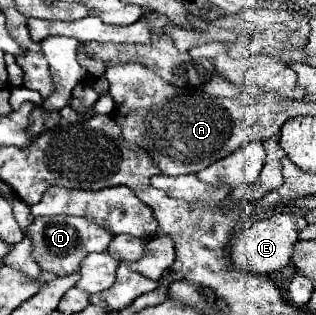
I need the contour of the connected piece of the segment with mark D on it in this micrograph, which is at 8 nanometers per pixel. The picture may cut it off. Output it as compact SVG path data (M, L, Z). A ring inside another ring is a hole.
M42 216L36 218L30 228L28 234L34 242L34 250L32 256L38 262L38 266L42 270L54 272L56 276L66 276L72 274L80 268L80 262L86 258L86 254L90 252L104 252L108 248L108 244L112 242L112 232L96 222L92 222L92 218L76 218L76 216Z

